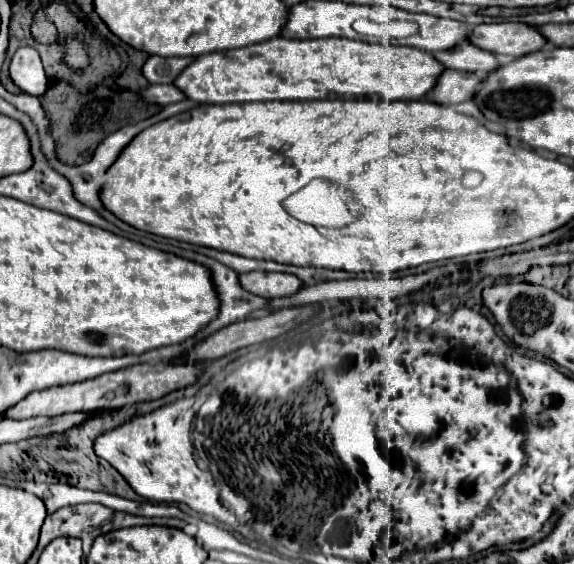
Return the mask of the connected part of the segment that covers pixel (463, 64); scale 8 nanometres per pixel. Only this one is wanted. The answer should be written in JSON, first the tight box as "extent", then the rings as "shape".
{"extent":[432,40,500,72],"shape":[[[466,40],[456,44],[450,50],[440,50],[440,52],[432,52],[432,56],[436,56],[436,60],[444,66],[444,68],[454,68],[454,70],[466,70],[466,72],[494,72],[500,64],[496,60],[496,56],[468,44]]]}

